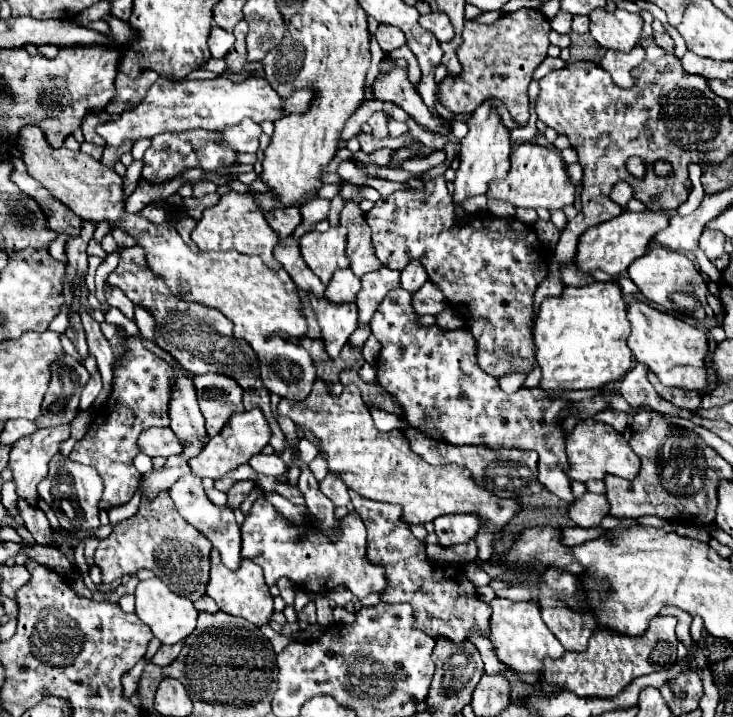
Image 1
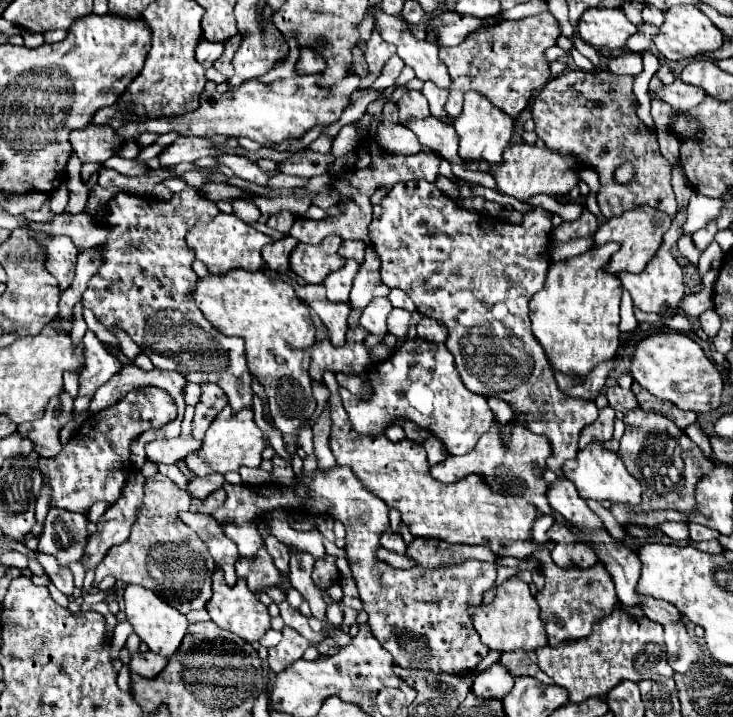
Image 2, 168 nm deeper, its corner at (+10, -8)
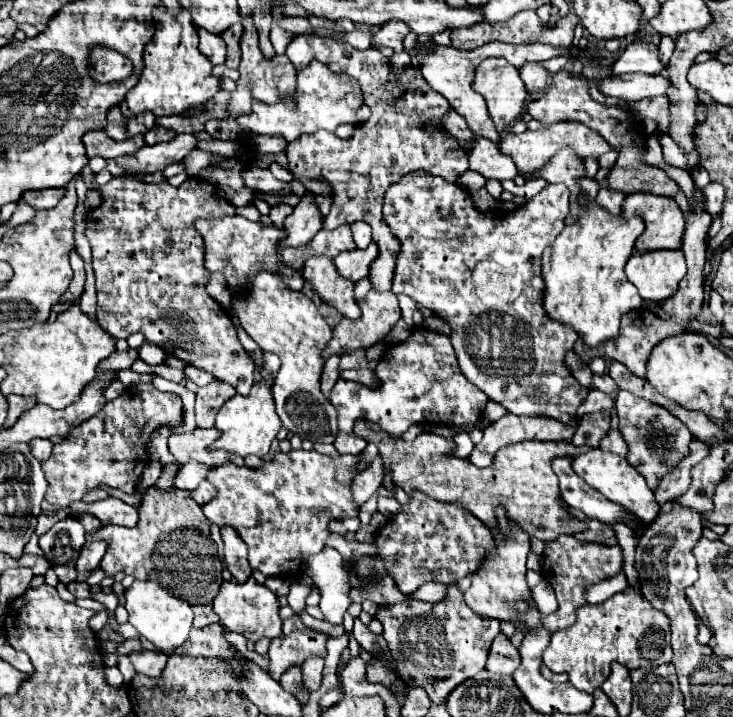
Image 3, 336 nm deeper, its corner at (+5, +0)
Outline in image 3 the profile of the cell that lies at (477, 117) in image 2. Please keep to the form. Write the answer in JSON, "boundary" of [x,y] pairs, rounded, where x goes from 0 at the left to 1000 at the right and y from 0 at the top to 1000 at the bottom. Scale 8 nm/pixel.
{"boundary":[[[666,81],[649,95],[647,126],[663,139],[668,165],[674,167],[679,184],[709,165],[720,139],[707,95],[685,81]]]}

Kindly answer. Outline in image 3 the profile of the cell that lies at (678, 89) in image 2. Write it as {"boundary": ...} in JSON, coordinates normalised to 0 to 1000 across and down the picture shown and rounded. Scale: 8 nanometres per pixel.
{"boundary":[[[846,103],[846,106],[829,106],[819,114],[819,128],[824,134],[849,137],[857,142],[892,137],[909,131],[914,123],[914,112],[900,103]]]}

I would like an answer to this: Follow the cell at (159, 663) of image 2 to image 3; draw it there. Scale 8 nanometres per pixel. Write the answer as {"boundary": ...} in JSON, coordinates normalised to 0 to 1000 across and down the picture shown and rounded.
{"boundary":[[[183,909],[177,912],[177,923],[180,929],[186,932],[188,940],[199,940],[199,943],[207,943],[207,946],[216,946],[226,929],[226,921],[229,915],[224,909]]]}

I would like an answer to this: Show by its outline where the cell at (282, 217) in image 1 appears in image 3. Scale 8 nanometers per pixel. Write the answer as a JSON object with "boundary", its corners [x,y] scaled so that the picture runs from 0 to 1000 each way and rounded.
{"boundary":[[[377,285],[377,287],[368,290],[368,298],[366,301],[368,301],[368,307],[371,307],[374,315],[385,318],[387,315],[387,304],[393,298],[398,298],[398,287],[393,287],[393,285]]]}

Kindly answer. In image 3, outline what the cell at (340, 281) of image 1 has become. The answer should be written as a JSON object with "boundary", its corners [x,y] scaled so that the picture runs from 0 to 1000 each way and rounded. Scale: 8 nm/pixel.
{"boundary":[[[508,338],[499,349],[477,349],[461,354],[461,360],[456,360],[456,368],[469,388],[488,393],[505,382],[505,368],[513,360],[516,360],[516,340]]]}

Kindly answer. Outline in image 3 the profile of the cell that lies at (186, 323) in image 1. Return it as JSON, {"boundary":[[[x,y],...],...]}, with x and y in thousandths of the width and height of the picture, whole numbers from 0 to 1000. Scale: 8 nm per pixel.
{"boundary":[[[153,248],[145,259],[136,259],[134,262],[136,273],[139,273],[139,285],[128,293],[120,296],[120,304],[117,304],[117,332],[126,343],[126,371],[128,371],[128,382],[131,382],[131,404],[134,404],[134,430],[131,430],[131,446],[134,452],[150,463],[156,471],[175,471],[177,466],[183,463],[194,463],[199,469],[199,477],[205,480],[235,480],[237,483],[237,497],[259,505],[262,510],[273,513],[273,516],[284,516],[289,519],[297,530],[303,533],[311,533],[314,538],[322,541],[322,547],[327,550],[338,550],[344,536],[347,536],[347,505],[336,497],[336,488],[330,485],[330,480],[325,477],[325,469],[322,469],[322,457],[319,452],[314,449],[314,444],[308,441],[308,435],[300,430],[300,424],[281,407],[281,393],[284,393],[284,377],[278,374],[278,349],[276,349],[276,329],[270,326],[270,321],[265,318],[265,307],[270,304],[303,304],[303,301],[319,301],[322,298],[322,290],[317,285],[308,282],[308,276],[286,257],[286,254],[276,254],[276,251],[267,251],[267,248],[259,248],[254,251],[246,262],[237,262],[232,259],[229,254],[221,254],[221,257],[196,257],[186,248]]]}

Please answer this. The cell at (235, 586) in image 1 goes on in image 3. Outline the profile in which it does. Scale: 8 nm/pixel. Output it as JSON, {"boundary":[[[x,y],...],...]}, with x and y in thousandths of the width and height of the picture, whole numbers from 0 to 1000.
{"boundary":[[[347,803],[333,812],[325,815],[319,809],[306,812],[300,820],[300,828],[292,834],[292,854],[300,862],[300,870],[311,879],[311,881],[325,881],[330,884],[336,893],[355,893],[355,890],[385,890],[385,862],[379,856],[382,842],[374,826],[368,826],[363,817],[352,815],[347,809]]]}

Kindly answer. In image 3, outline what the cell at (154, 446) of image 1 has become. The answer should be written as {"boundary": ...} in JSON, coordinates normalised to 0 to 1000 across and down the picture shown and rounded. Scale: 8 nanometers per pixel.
{"boundary":[[[267,597],[262,603],[254,603],[254,605],[235,605],[229,611],[229,625],[232,625],[232,633],[246,644],[256,644],[256,642],[267,642],[267,644],[276,644],[281,650],[300,650],[311,642],[325,650],[333,649],[333,639],[325,636],[325,633],[314,633],[308,628],[289,628],[289,616],[300,611],[300,603],[295,597],[289,600],[276,600],[276,597]]]}

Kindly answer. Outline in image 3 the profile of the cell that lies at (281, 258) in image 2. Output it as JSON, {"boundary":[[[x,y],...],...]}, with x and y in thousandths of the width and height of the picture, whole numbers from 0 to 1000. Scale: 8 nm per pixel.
{"boundary":[[[417,268],[407,287],[401,287],[401,296],[387,310],[387,321],[393,324],[393,332],[382,340],[382,346],[415,343],[439,321],[439,298],[426,268]]]}

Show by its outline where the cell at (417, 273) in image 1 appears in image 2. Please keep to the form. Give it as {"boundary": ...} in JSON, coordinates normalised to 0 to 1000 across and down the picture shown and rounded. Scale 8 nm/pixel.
{"boundary":[[[536,402],[533,404],[533,410],[528,413],[531,418],[533,418],[533,424],[539,427],[539,430],[553,430],[553,432],[566,432],[566,424],[558,418],[558,413],[550,407],[550,404],[544,404],[544,402]]]}

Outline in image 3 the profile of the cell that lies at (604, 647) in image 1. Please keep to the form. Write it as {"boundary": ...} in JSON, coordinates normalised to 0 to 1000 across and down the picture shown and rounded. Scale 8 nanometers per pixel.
{"boundary":[[[854,820],[821,842],[791,845],[786,854],[786,868],[772,879],[756,881],[748,904],[739,912],[739,923],[753,937],[775,940],[778,951],[802,968],[821,957],[838,921],[857,934],[914,926],[917,921],[914,865],[909,856],[892,851],[868,820]]]}

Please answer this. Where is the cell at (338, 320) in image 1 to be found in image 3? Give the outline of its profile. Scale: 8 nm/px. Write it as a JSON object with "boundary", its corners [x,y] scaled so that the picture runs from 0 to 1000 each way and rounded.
{"boundary":[[[420,360],[412,382],[434,404],[439,418],[456,427],[467,441],[488,444],[491,430],[483,418],[483,393],[467,388],[450,360]]]}

